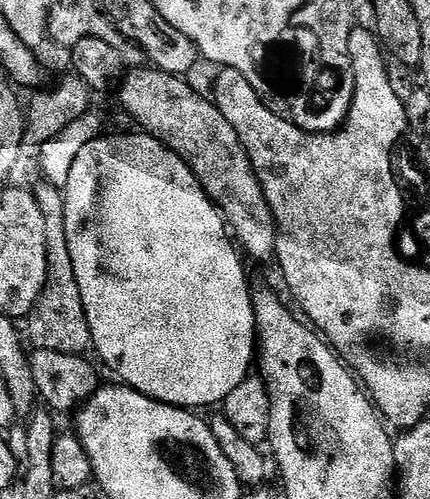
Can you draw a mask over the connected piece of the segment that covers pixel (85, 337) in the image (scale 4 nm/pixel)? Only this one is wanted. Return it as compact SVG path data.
M40 182L34 188L38 207L45 215L46 222L46 282L41 296L36 302L26 324L27 337L31 338L35 349L56 350L59 353L81 355L91 347L92 335L86 320L85 308L82 306L81 292L78 290L78 278L74 278L74 262L70 258L70 242L66 242L66 222L64 221L64 193L61 189L47 182Z

